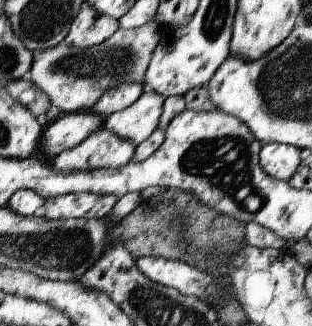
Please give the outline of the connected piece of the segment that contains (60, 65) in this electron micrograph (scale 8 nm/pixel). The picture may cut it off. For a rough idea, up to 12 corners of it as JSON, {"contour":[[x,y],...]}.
{"contour":[[159,26],[119,27],[99,45],[61,43],[31,82],[61,114],[109,88],[145,85]]}

